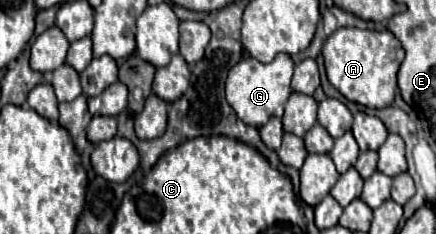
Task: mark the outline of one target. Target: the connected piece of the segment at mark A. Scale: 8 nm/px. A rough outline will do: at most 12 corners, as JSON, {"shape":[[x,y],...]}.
{"shape":[[336,29],[328,81],[352,103],[394,101],[404,59],[388,29]]}

